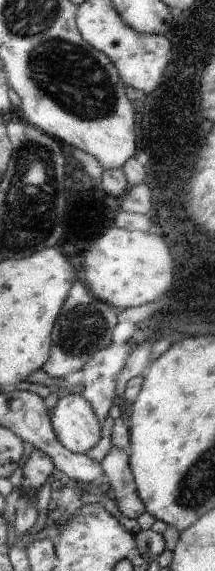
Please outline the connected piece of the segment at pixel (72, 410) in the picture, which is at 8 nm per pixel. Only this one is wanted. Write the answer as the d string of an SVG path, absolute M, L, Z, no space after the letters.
M80 392L62 394L51 415L57 438L71 451L86 454L101 442L100 418Z

